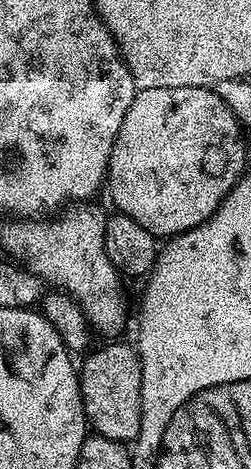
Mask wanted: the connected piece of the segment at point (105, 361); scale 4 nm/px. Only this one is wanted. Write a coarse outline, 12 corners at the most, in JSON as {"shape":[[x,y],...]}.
{"shape":[[105,345],[79,365],[88,428],[136,442],[141,358]]}

